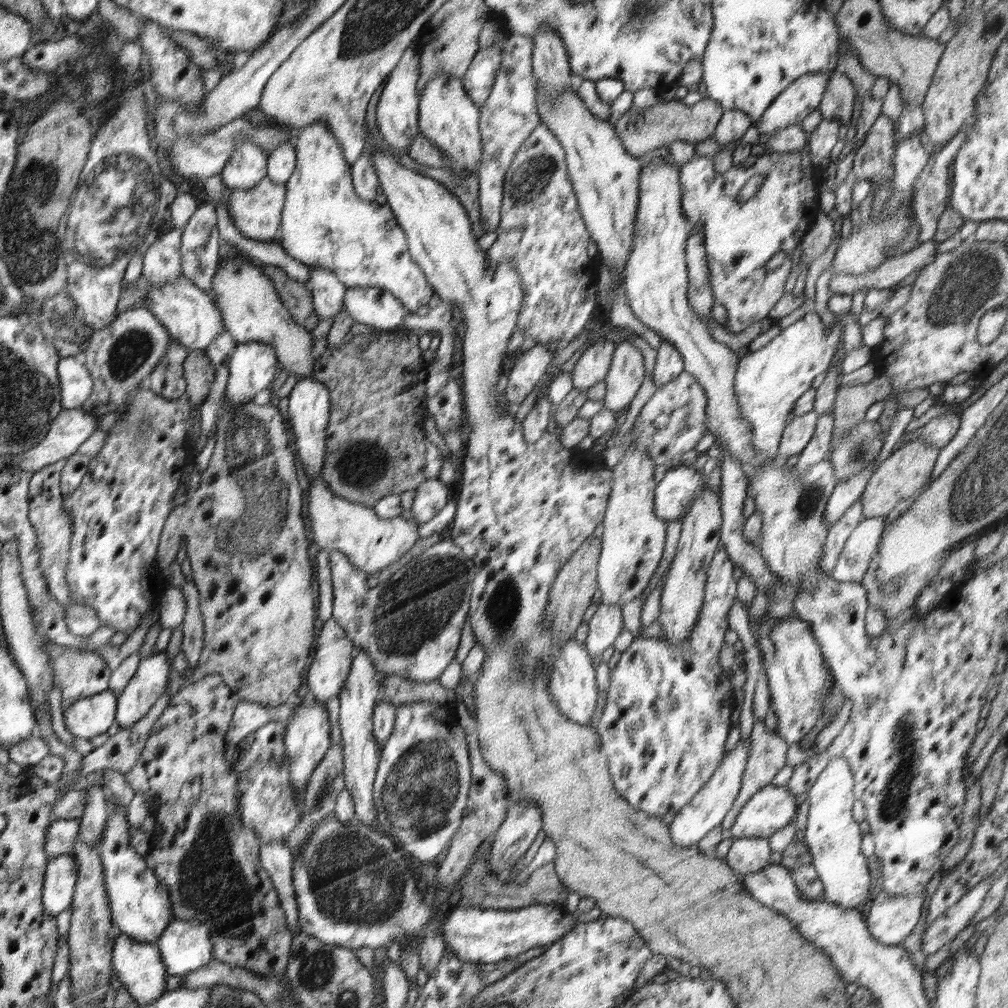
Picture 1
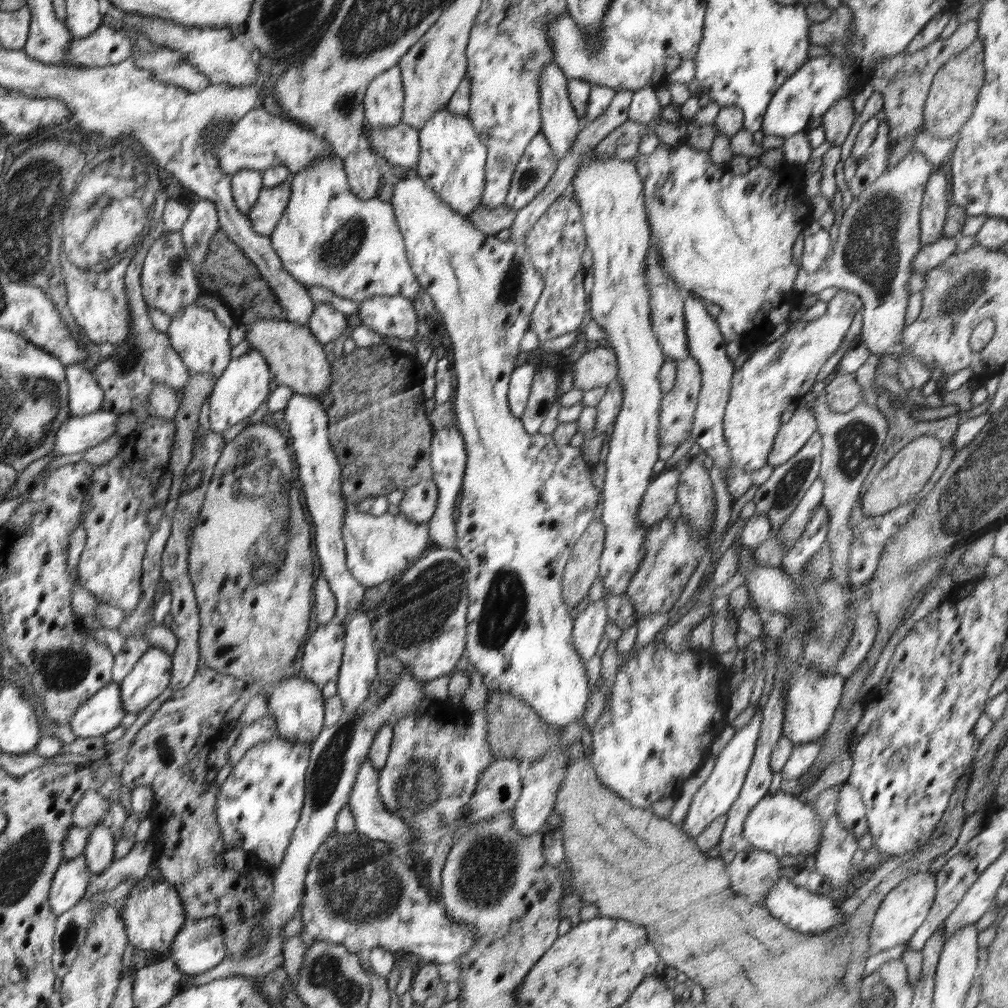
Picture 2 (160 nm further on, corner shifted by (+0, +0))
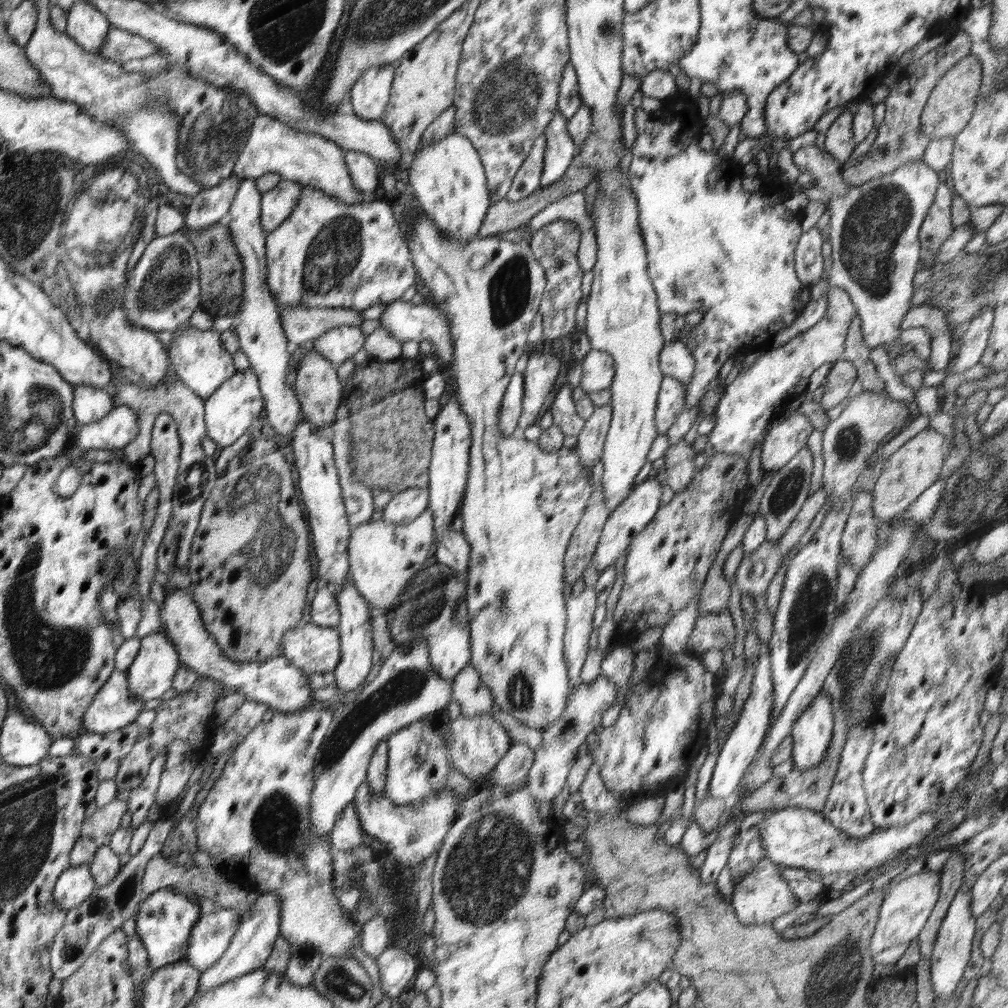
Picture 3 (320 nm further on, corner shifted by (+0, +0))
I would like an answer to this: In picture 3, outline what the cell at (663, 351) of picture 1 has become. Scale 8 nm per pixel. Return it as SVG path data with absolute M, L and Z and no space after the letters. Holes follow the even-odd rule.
M677 378L662 379L655 412L655 427L657 434L665 434L676 418L685 410L683 386Z

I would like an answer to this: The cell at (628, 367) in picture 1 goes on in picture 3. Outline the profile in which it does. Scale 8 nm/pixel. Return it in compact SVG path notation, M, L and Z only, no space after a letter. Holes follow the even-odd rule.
M609 404L595 407L594 412L585 421L582 430L576 435L577 445L574 447L580 463L591 471L602 457L603 445L612 416L612 407Z

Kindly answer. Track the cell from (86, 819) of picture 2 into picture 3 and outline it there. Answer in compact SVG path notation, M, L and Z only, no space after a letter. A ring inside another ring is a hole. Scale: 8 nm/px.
M128 794L115 797L84 822L83 835L90 837L98 846L109 844L110 836L120 828L120 820L128 810Z

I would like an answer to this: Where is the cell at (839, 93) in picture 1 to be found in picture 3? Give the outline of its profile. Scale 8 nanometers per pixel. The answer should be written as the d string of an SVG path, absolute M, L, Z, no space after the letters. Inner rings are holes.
M847 108L832 123L825 137L824 149L832 155L832 158L843 166L857 145L853 139L853 115Z

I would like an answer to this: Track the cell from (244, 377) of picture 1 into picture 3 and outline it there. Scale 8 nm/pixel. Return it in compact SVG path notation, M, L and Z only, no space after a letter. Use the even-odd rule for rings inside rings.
M248 370L236 371L214 394L205 400L206 436L217 446L216 453L234 444L248 428L257 422L264 409L257 374Z

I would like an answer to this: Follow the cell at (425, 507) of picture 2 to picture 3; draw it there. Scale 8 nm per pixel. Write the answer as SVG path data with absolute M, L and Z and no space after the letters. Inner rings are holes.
M412 488L394 495L382 510L382 519L392 525L413 522L429 506L429 489Z

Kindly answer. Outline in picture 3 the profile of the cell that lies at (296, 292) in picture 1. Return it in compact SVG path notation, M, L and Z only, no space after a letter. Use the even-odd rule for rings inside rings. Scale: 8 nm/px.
M220 220L201 231L190 231L184 225L180 231L184 232L194 245L196 258L199 262L200 307L214 319L235 315L239 311L242 292L244 292L243 264L234 246L227 221Z

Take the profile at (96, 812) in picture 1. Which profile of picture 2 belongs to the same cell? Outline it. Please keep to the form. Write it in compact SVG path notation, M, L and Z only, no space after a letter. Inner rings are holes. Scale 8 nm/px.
M104 821L96 824L91 830L83 855L90 873L100 874L113 862L115 836Z

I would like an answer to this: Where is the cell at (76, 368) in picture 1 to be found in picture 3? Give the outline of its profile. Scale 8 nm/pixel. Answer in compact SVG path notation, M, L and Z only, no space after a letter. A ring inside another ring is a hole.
M88 384L75 386L74 415L78 424L90 424L107 416L114 408L112 392Z

